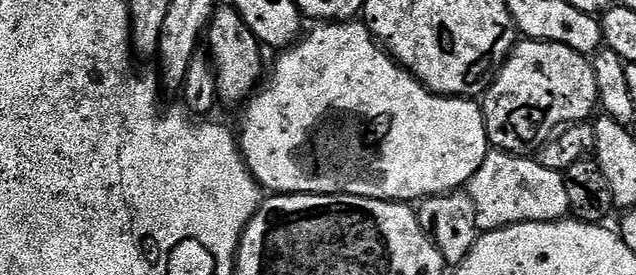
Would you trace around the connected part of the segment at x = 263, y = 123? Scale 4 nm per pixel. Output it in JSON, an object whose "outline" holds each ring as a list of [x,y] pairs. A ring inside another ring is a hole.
{"outline":[[[363,20],[320,23],[315,27],[317,29],[312,29],[309,33],[307,30],[295,45],[289,45],[277,56],[280,58],[277,59],[273,69],[271,66],[270,76],[263,82],[262,88],[247,98],[246,104],[243,106],[245,109],[244,118],[240,121],[240,133],[238,129],[240,156],[243,157],[245,165],[252,173],[252,178],[256,180],[256,184],[260,186],[261,190],[272,195],[282,193],[345,193],[366,199],[419,203],[426,197],[463,190],[467,186],[464,184],[476,172],[481,172],[484,169],[484,160],[490,151],[490,146],[486,135],[484,110],[479,100],[466,97],[441,97],[440,94],[431,93],[429,89],[425,89],[420,81],[417,81],[407,69],[403,69],[389,55],[387,49],[373,37]]]}

